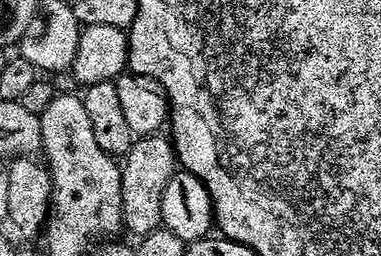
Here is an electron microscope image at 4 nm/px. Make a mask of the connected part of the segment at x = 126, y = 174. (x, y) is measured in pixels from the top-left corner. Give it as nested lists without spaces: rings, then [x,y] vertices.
[[[154,134],[134,139],[133,147],[125,153],[121,164],[121,193],[125,203],[124,223],[140,238],[162,227],[163,190],[178,171],[179,161],[168,135]]]

